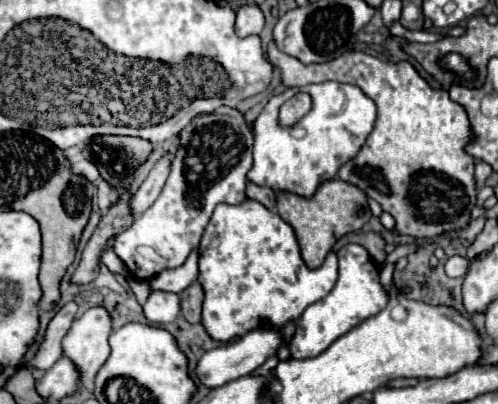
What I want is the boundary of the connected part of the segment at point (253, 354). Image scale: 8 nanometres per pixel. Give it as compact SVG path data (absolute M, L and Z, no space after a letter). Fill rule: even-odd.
M257 328L257 330L251 330L247 336L241 336L239 340L231 342L231 344L225 344L225 346L219 346L215 350L209 350L201 356L199 364L197 364L197 380L207 384L209 388L217 388L217 386L223 386L225 382L231 382L235 378L241 378L245 374L251 374L255 368L259 368L267 358L275 356L279 346L283 342L283 334L279 330L271 330L271 328Z

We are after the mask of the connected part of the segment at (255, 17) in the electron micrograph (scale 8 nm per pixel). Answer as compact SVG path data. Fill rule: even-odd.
M257 4L253 6L243 6L237 10L237 22L235 22L235 34L239 38L251 36L251 34L261 34L263 30L263 14Z

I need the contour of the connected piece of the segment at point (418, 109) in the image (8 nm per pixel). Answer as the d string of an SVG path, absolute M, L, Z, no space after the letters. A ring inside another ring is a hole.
M269 42L267 46L267 56L271 56L271 64L277 66L281 70L281 76L283 76L283 84L285 86L307 86L307 84L317 84L317 82L327 82L327 80L335 80L335 82L347 82L347 84L355 84L359 86L373 102L375 106L379 108L377 112L377 122L375 122L375 130L371 132L371 136L367 138L367 144L363 146L363 150L359 152L359 156L355 160L349 160L341 170L339 170L339 178L345 180L345 182L351 182L353 186L361 188L369 198L377 200L381 204L381 208L385 212L389 212L393 218L395 218L395 228L393 232L395 234L407 234L407 236L413 236L415 240L433 240L437 236L443 236L445 232L451 232L451 230L459 230L459 228L467 228L471 224L471 210L477 208L477 182L475 182L475 158L465 150L469 144L475 142L475 134L469 126L469 118L467 118L467 112L463 106L455 104L449 94L445 90L431 90L431 86L419 76L419 72L409 64L409 62L399 62L399 64L391 64L391 62L383 62L379 60L377 56L369 56L365 52L349 52L349 54L343 54L335 60L329 60L329 62L323 62L323 64L303 64L299 62L297 58L291 58L287 54L283 54L281 50L277 50L275 42Z

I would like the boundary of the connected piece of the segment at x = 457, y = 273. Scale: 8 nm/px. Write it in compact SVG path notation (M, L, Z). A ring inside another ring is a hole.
M453 256L447 260L447 274L451 278L463 278L467 274L467 266L469 266L469 262L465 258Z

